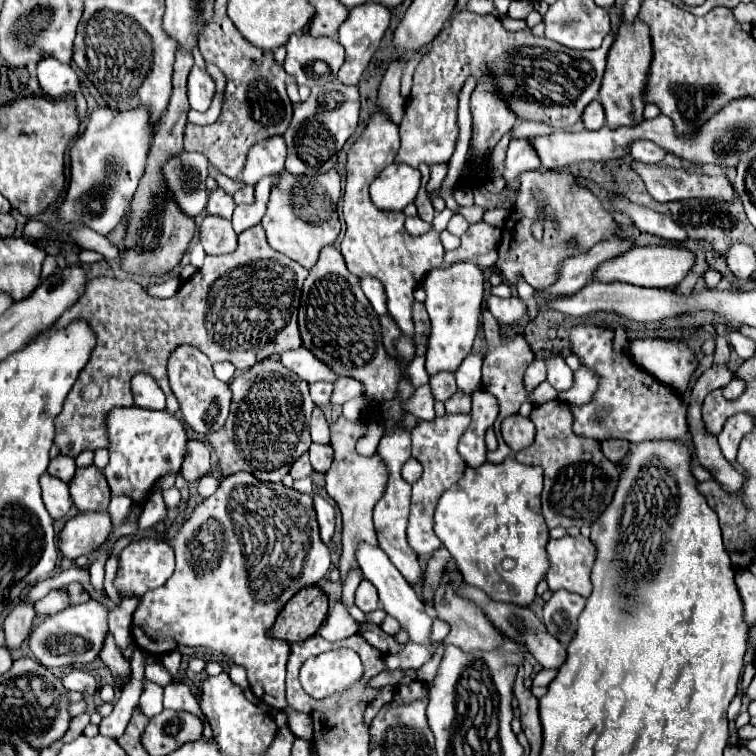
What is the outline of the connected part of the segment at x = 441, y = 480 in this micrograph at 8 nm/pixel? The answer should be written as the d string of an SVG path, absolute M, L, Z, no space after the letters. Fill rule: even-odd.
M443 414L433 418L431 422L419 422L413 430L413 458L417 458L423 464L423 476L413 484L413 496L411 496L411 514L409 514L409 526L407 526L407 540L411 548L417 554L433 554L441 540L433 532L433 508L441 496L441 492L449 486L453 486L465 470L465 460L457 452L457 442L465 428L469 426L471 418L467 414Z

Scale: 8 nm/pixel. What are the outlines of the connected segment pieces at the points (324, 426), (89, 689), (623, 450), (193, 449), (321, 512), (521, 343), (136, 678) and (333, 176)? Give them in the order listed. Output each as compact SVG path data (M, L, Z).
M321 408L313 410L309 426L311 426L311 438L313 438L313 442L329 444L329 424L327 424L325 414L321 412Z
M71 670L63 678L63 684L65 684L65 688L77 690L77 692L83 692L83 694L93 694L97 690L97 682L87 670Z
M603 440L601 450L603 450L605 458L613 460L615 464L619 464L629 452L629 442L627 440Z
M199 440L187 442L187 454L185 454L183 468L181 468L181 474L187 482L197 482L211 470L209 454L211 454L211 450L203 442L199 442Z
M313 494L313 502L315 502L315 510L317 510L321 540L325 544L329 544L333 530L335 530L335 508L327 500L323 500L319 494Z
M489 310L483 312L481 322L483 322L485 338L487 338L487 348L489 348L489 352L487 352L485 360L483 360L483 390L487 390L489 394L493 394L493 396L499 400L499 408L501 408L499 418L497 418L497 422L495 422L495 434L499 436L499 448L497 448L495 452L489 452L489 454L487 454L487 460L497 464L497 462L503 462L505 458L509 458L509 456L513 454L513 450L505 444L505 440L503 440L501 434L499 434L501 420L503 420L505 416L517 414L517 412L519 412L519 406L521 406L523 402L531 402L533 405L539 405L555 400L555 398L557 398L557 390L553 390L546 380L539 384L539 386L535 386L533 392L527 392L525 382L523 382L523 376L525 376L527 366L529 366L529 364L533 362L533 358L535 358L533 352L531 352L531 348L529 348L529 344L527 344L527 340L525 340L521 334L517 334L517 336L503 336L503 328L497 324L497 320L493 320L493 316L491 316Z
M135 646L133 658L131 658L131 668L135 668L135 674L133 674L133 680L131 680L131 688L123 690L123 694L117 700L113 712L107 718L103 718L103 722L99 724L99 732L101 734L113 736L113 738L121 738L121 734L125 734L125 728L127 728L127 724L131 720L131 714L133 714L133 708L137 706L141 690L143 690L146 655L147 652L143 652L143 650L139 650Z
M329 170L319 176L289 176L283 172L273 186L267 212L263 216L263 228L267 232L269 244L289 256L291 260L299 262L303 268L311 270L319 258L321 248L333 244L341 232L339 216L337 216L337 202L339 202L339 174L337 170Z

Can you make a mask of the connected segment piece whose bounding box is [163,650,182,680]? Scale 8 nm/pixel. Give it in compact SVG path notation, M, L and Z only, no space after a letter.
M178 650L171 651L164 655L164 666L168 667L169 672L171 672L171 676L173 680L175 679L177 672L180 667L182 655Z

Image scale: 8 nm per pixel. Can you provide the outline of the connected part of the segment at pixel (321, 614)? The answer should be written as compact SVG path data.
M319 586L301 588L279 612L271 636L297 642L313 636L329 610L327 594Z

